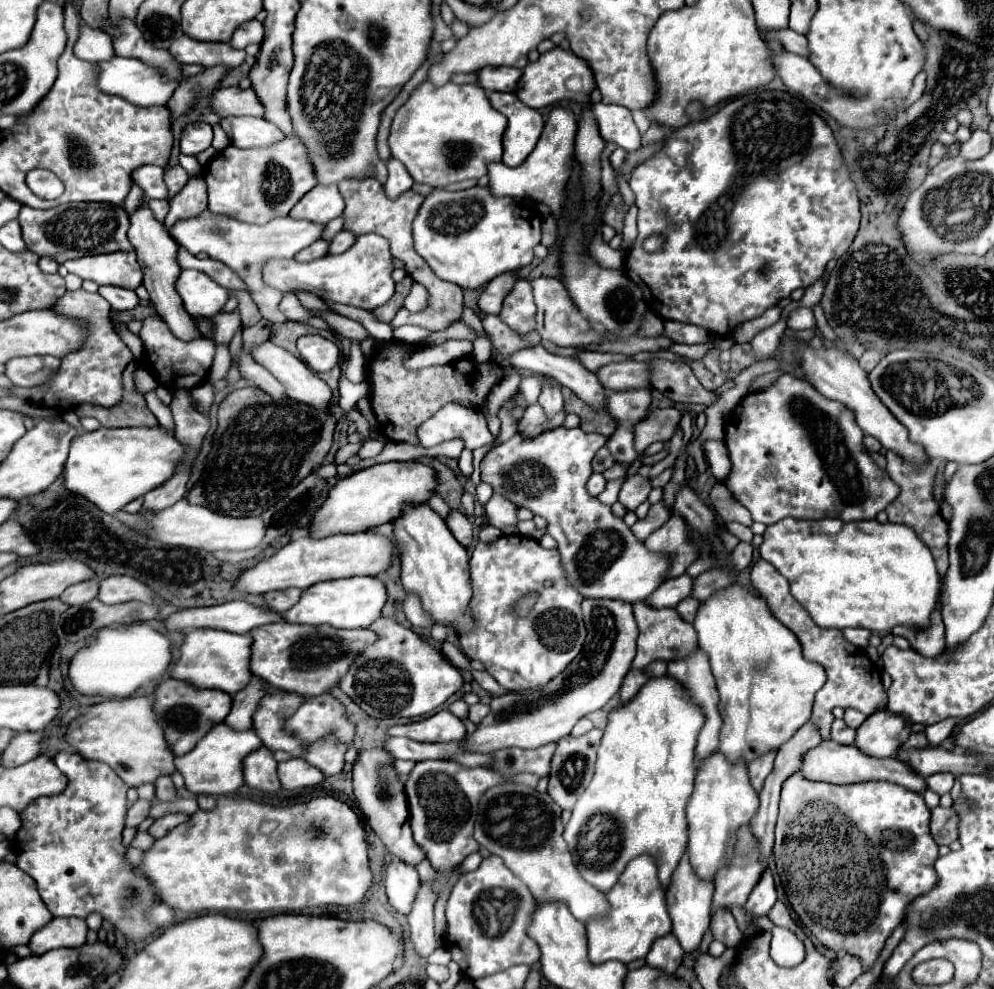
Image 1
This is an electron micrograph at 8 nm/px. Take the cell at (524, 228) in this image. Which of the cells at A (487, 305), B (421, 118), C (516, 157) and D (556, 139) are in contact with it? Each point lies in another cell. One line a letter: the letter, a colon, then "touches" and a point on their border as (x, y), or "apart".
A: touches (494, 278)
B: touches (442, 188)
C: apart
D: touches (498, 196)

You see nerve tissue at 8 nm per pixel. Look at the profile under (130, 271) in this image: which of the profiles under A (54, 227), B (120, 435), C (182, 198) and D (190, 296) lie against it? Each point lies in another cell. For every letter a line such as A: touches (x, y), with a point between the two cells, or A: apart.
A: touches (98, 254)
B: apart
C: apart
D: apart

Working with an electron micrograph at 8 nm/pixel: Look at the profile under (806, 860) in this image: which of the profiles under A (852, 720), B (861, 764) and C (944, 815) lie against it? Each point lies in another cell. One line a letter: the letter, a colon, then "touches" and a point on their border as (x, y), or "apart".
A: apart
B: touches (861, 782)
C: touches (930, 831)

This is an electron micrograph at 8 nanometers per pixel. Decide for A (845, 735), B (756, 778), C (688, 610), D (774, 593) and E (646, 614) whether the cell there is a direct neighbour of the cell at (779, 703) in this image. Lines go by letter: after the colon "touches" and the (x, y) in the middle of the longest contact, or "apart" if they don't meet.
A: apart
B: touches (762, 755)
C: touches (696, 612)
D: touches (800, 646)
E: touches (696, 636)

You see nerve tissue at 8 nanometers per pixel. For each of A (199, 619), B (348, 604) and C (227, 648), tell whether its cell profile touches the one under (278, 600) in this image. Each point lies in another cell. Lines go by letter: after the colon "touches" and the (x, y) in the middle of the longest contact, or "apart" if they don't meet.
A: touches (275, 611)
B: touches (294, 604)
C: apart

